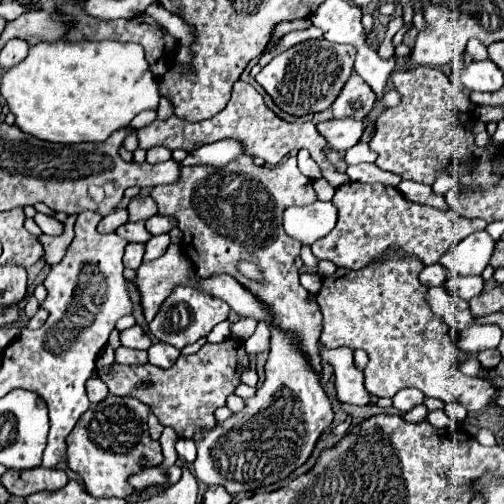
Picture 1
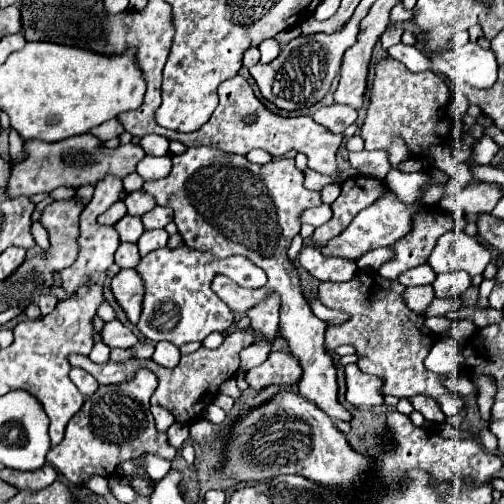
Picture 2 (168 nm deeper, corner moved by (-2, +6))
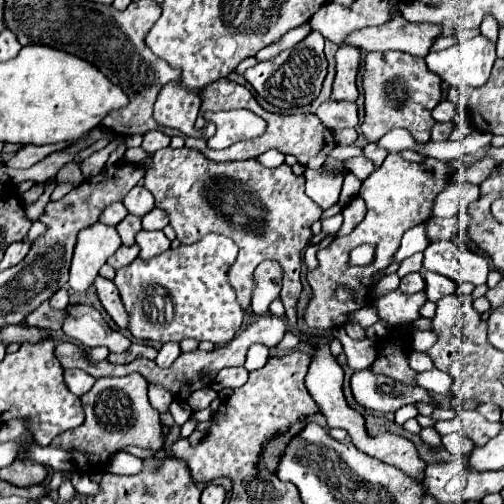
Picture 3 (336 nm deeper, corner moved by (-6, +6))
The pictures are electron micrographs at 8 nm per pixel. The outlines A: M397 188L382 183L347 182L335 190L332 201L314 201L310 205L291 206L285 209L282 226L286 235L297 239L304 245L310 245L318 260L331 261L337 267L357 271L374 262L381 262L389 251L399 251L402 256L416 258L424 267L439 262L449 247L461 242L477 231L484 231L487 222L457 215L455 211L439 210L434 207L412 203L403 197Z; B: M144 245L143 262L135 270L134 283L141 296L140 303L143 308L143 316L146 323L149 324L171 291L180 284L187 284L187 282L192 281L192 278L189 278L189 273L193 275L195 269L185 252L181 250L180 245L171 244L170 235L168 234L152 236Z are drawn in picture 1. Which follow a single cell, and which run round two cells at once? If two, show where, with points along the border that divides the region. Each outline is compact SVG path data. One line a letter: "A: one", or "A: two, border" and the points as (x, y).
A: two, border (332, 201), (337, 213), (336, 222), (328, 232), (317, 238), (310, 246)
B: two, border (170, 243), (160, 256), (143, 262)

